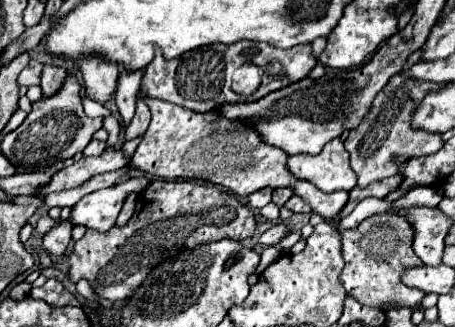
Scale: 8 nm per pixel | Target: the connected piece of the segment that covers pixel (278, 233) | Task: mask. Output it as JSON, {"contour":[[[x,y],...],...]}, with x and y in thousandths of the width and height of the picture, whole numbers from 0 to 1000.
{"contour":[[[620,685],[598,691],[593,703],[585,703],[585,709],[567,728],[567,746],[571,746],[571,752],[602,752],[602,746],[611,746],[629,716],[633,716],[629,691],[620,691]]]}

